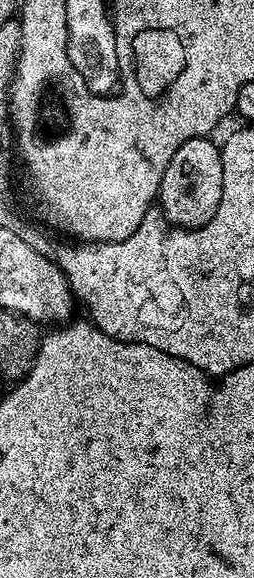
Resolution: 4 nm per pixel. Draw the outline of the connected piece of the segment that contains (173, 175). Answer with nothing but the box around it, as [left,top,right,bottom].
[159,137,223,229]

